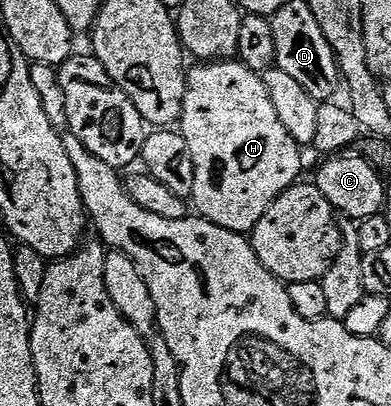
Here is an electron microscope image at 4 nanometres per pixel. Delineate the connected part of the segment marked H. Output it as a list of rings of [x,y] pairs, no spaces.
[[[208,60],[203,64],[196,64],[193,70],[191,67],[187,71],[187,76],[188,91],[184,97],[184,112],[180,115],[178,130],[184,135],[186,144],[190,148],[190,160],[194,164],[194,192],[190,199],[191,205],[199,217],[207,218],[208,221],[235,234],[247,235],[256,227],[258,220],[262,220],[262,216],[266,216],[266,208],[270,208],[270,204],[274,204],[274,200],[278,200],[278,196],[282,196],[282,192],[297,185],[299,178],[296,177],[300,174],[302,147],[293,140],[290,132],[286,132],[286,128],[282,128],[282,120],[278,120],[278,112],[274,112],[274,100],[270,100],[270,92],[266,92],[264,79],[257,71],[246,68],[238,60]]]

